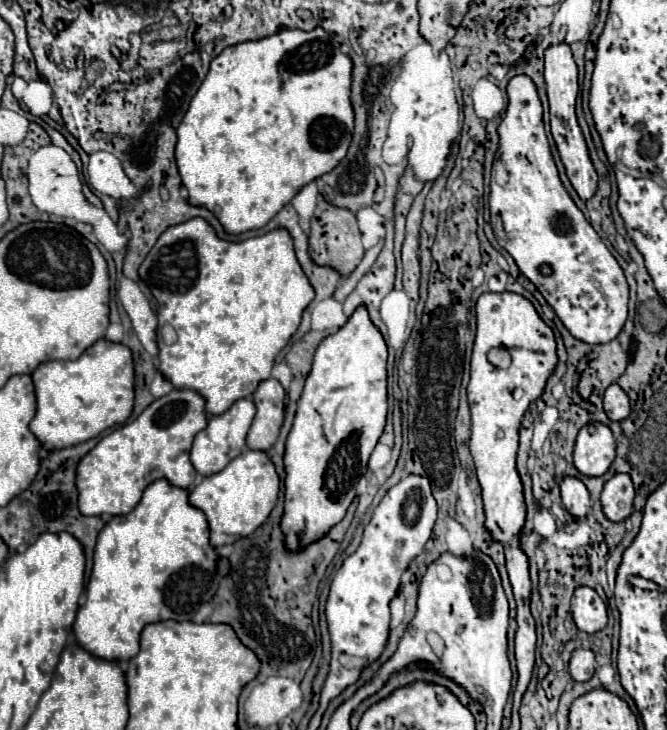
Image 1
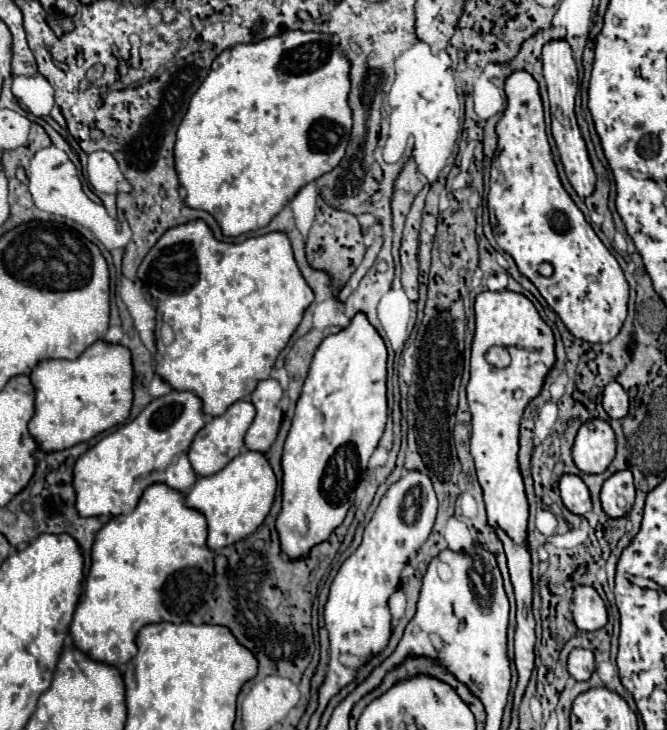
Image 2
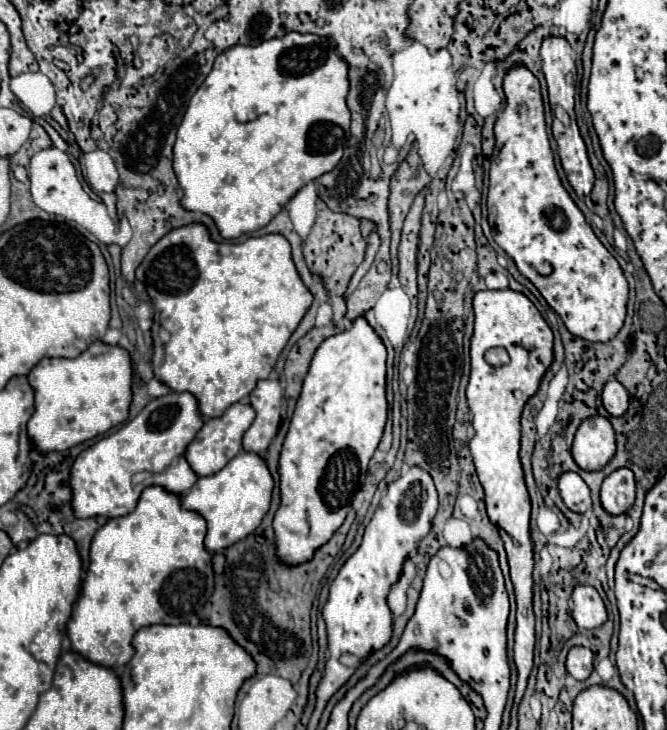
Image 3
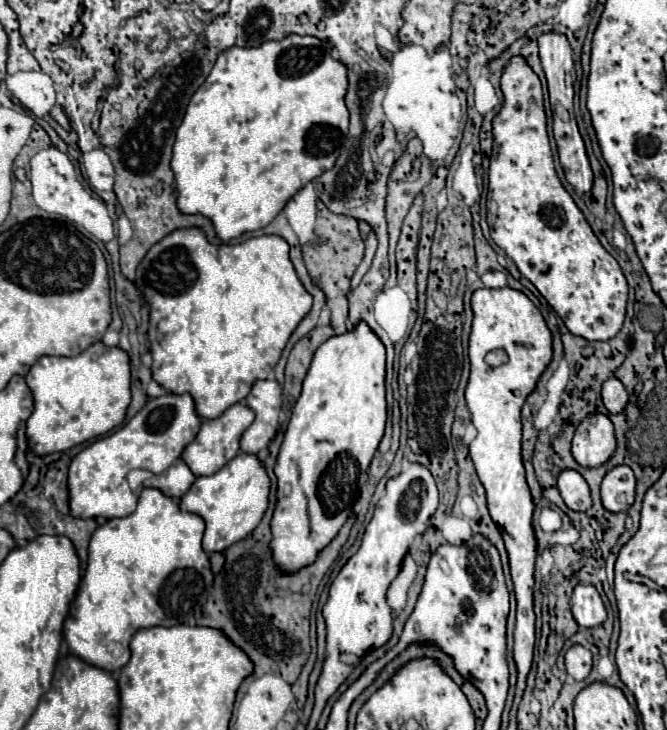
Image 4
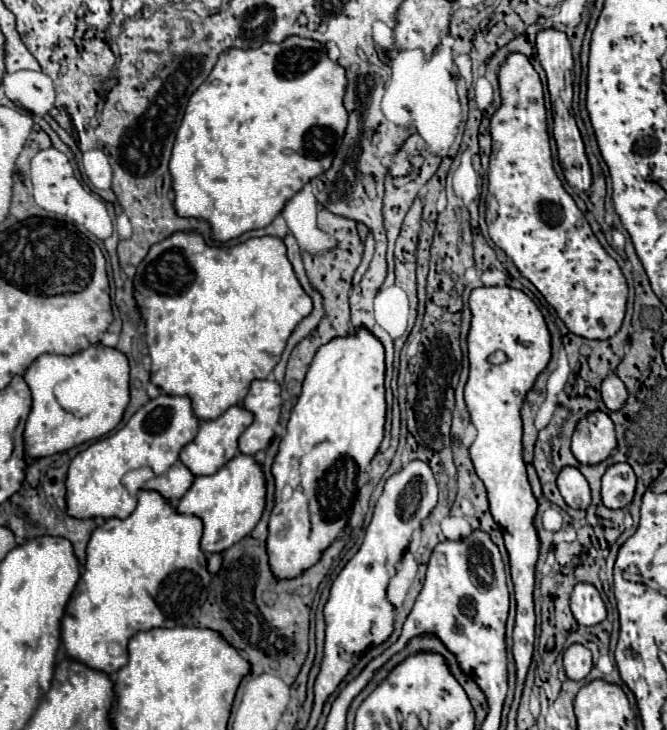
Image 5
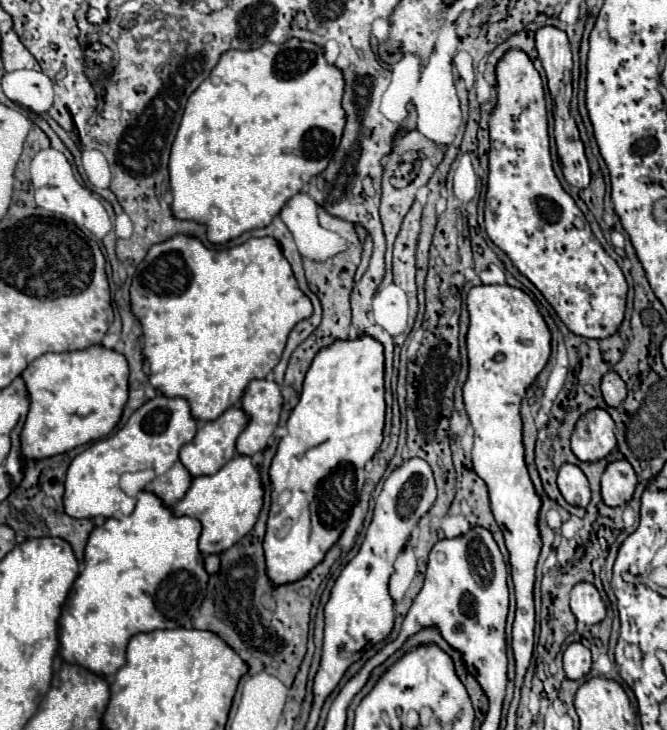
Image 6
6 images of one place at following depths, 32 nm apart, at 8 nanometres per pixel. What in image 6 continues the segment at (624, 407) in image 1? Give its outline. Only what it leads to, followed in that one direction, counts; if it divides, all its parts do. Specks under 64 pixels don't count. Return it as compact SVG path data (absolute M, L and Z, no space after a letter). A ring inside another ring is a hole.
M614 370L602 378L602 396L610 408L618 408L626 400L626 384Z

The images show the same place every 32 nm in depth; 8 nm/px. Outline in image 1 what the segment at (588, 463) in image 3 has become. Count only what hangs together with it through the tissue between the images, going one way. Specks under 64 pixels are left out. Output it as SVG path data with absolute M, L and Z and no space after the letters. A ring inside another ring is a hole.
M592 422L584 426L574 446L574 466L582 476L596 478L608 472L616 458L616 442L608 426Z

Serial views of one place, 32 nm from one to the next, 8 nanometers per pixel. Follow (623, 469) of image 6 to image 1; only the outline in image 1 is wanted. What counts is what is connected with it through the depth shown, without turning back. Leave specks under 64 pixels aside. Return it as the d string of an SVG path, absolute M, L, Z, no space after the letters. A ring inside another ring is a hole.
M616 474L602 490L602 510L610 522L624 522L632 514L634 486L628 474Z

